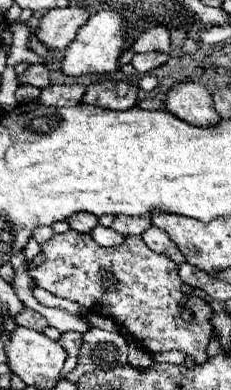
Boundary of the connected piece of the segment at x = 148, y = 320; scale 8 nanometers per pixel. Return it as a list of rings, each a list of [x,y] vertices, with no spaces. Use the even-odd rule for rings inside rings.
[[[70,229],[68,233],[56,233],[48,239],[42,251],[46,257],[44,263],[28,271],[38,287],[122,323],[148,353],[182,351],[190,355],[196,365],[208,361],[206,345],[210,343],[212,333],[212,325],[208,323],[212,315],[210,305],[200,297],[186,297],[180,291],[182,279],[176,263],[150,251],[142,243],[142,237],[126,235],[122,245],[100,247],[92,235],[80,235]],[[184,299],[188,299],[186,305],[194,313],[192,323],[186,323],[180,317]]]

